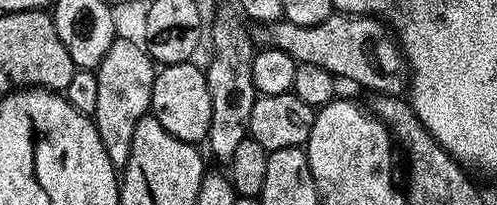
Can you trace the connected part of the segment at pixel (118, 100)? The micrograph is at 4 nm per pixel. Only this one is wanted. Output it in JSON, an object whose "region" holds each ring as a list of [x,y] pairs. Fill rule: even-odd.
{"region":[[[121,35],[112,38],[104,56],[99,58],[98,65],[100,69],[95,70],[97,99],[94,120],[113,165],[123,167],[128,161],[130,139],[137,119],[145,116],[151,106],[152,84],[158,69],[157,66],[152,66],[152,57],[142,42]]]}

